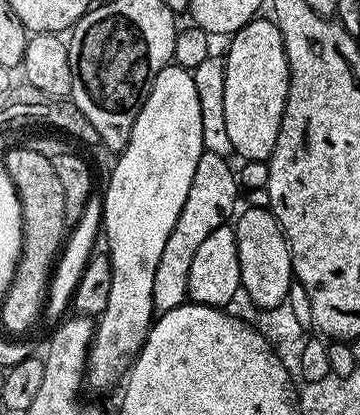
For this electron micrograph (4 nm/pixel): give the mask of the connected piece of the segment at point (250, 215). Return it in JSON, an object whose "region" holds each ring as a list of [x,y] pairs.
{"region":[[[248,205],[243,215],[238,215],[239,223],[234,223],[233,229],[237,236],[237,256],[241,264],[241,286],[248,290],[249,296],[260,308],[279,306],[287,301],[291,290],[293,271],[291,269],[291,249],[287,246],[287,238],[279,226],[279,221],[271,215],[270,209],[262,206]]]}

